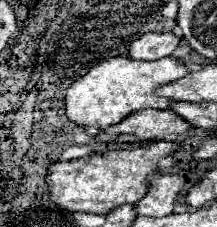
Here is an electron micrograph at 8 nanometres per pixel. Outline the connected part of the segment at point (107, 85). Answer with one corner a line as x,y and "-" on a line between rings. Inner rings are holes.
112,57
100,61
92,67
82,79
74,81
66,91
66,115
76,125
90,125
98,129
108,129
128,115
152,107
152,109
168,109
170,101
156,95
160,85
172,83
178,77
184,77
188,67
184,67
174,57
164,57
158,61
132,61
128,57

